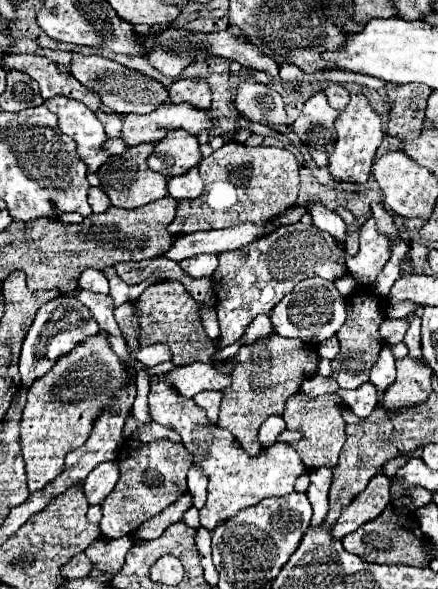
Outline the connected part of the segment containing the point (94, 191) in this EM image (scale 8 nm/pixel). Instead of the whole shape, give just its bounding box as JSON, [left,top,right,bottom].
[89,188,111,212]

